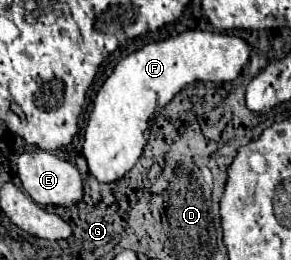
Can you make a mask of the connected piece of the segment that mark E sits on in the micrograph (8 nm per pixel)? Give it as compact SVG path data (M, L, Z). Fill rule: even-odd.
M38 150L38 152L24 152L18 158L18 176L22 182L22 188L30 194L30 198L40 206L62 206L70 208L78 204L84 196L84 184L78 168L68 162L60 160L50 152Z

